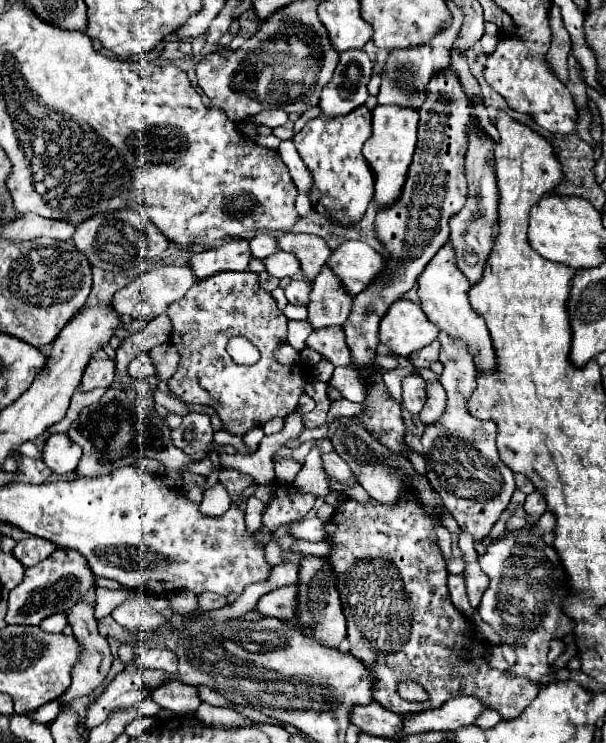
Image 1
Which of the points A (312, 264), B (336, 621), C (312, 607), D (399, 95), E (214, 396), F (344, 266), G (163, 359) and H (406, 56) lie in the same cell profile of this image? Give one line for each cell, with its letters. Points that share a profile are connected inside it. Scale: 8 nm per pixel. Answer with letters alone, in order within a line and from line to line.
A
B C
D H
E
F
G

